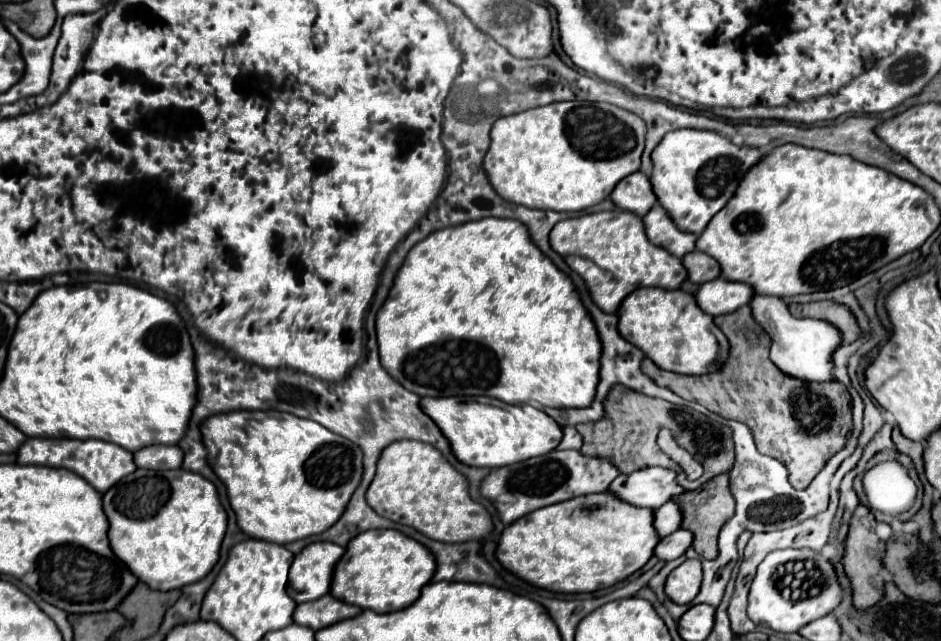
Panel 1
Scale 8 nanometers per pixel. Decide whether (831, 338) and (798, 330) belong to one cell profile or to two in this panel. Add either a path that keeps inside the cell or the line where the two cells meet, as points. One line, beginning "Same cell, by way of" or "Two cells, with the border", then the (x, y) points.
Same cell, by way of (815, 342)

